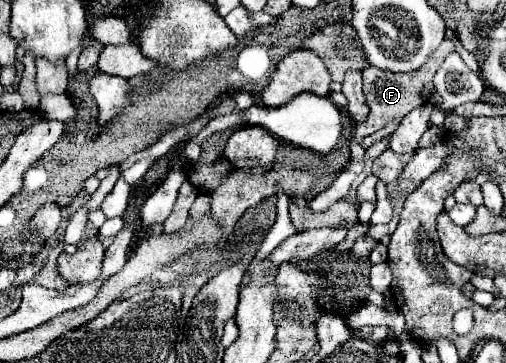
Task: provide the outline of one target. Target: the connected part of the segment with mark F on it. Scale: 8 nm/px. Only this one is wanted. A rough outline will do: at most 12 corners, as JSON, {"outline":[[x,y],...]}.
{"outline":[[443,40],[417,72],[367,66],[363,92],[371,112],[355,141],[399,120],[435,92],[433,76],[455,52]]}

